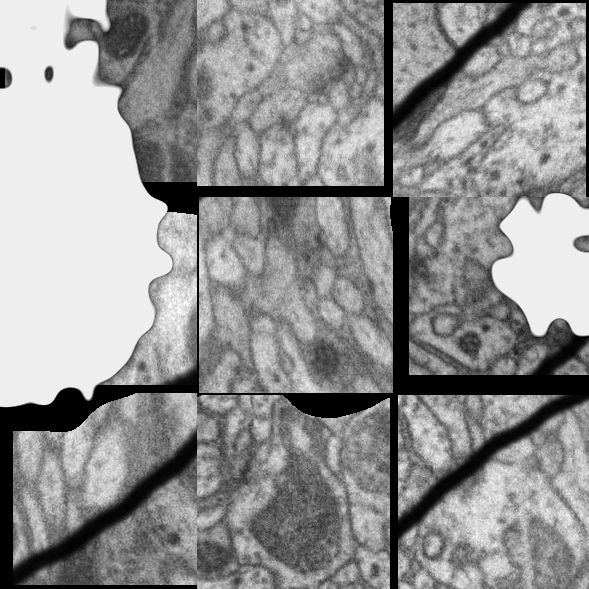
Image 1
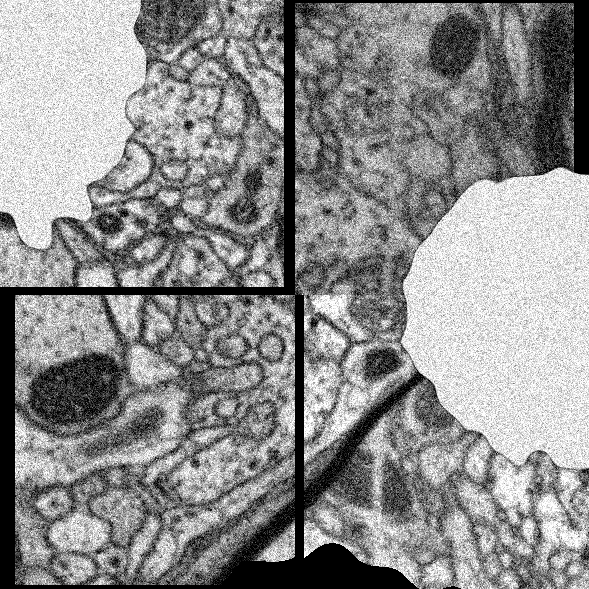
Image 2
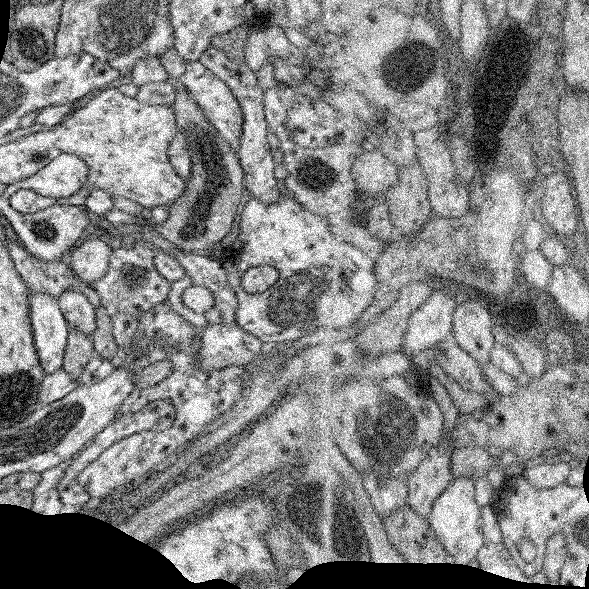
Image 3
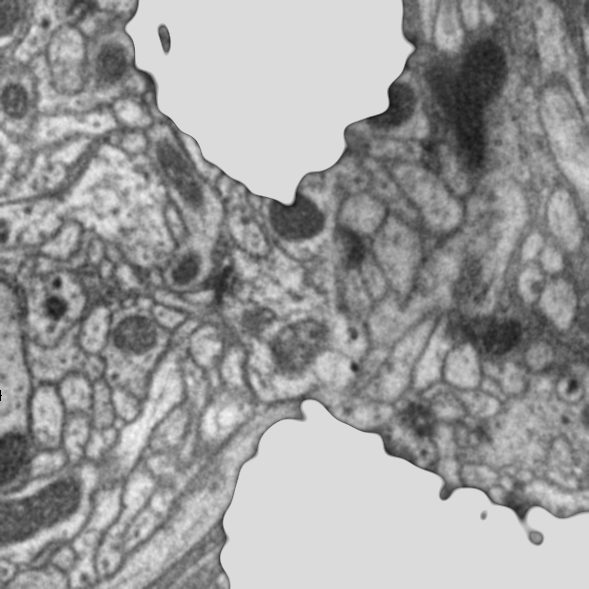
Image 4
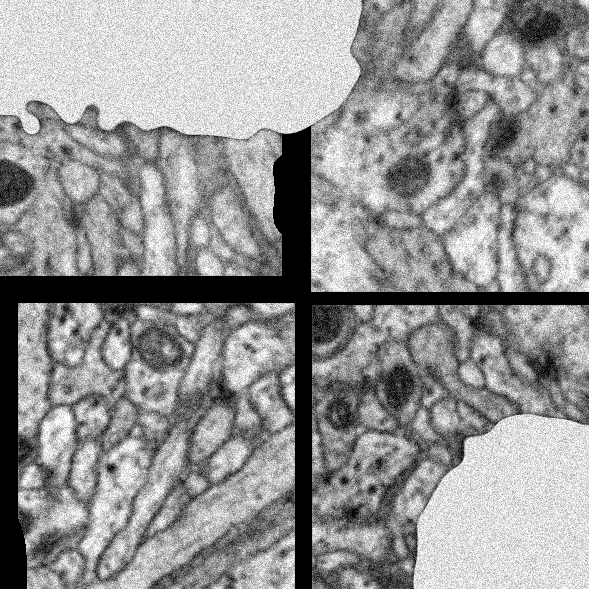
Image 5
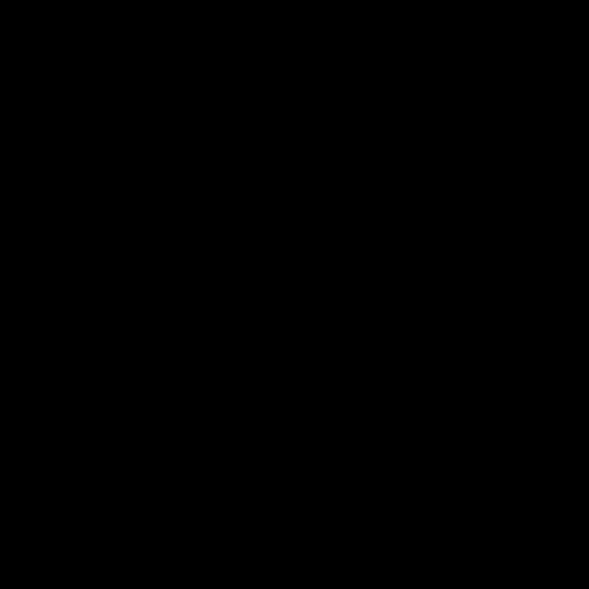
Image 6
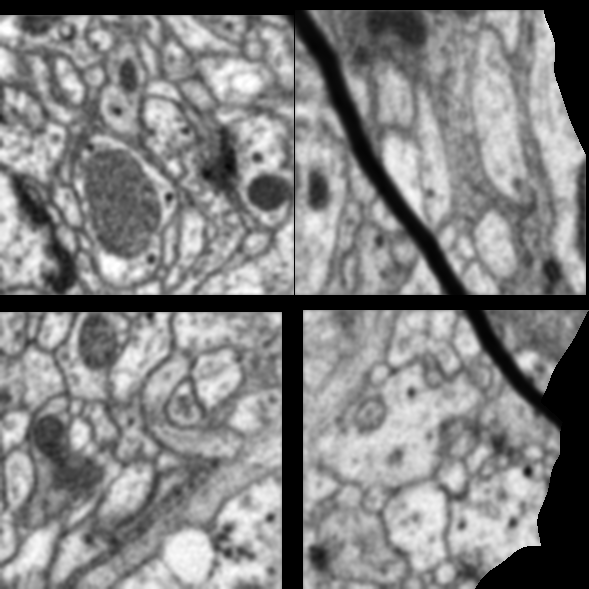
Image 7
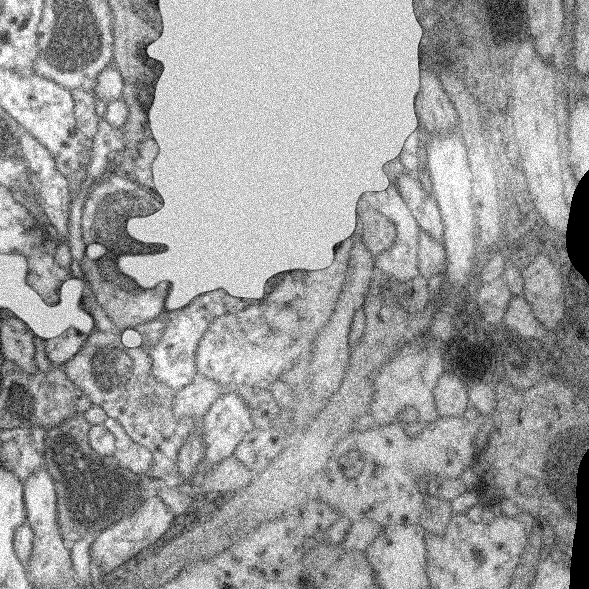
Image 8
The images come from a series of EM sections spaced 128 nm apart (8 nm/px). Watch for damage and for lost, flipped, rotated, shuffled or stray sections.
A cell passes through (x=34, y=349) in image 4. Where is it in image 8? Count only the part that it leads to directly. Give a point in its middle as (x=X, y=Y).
(x=46, y=400)

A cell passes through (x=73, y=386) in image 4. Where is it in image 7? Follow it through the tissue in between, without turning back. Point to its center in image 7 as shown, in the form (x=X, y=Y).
(x=13, y=427)

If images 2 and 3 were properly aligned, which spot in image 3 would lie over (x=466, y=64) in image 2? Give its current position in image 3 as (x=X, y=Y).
(x=423, y=82)

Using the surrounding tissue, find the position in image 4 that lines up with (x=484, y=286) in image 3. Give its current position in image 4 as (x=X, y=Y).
(x=475, y=317)

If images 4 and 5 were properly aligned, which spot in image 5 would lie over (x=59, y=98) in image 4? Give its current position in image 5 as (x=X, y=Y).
(x=383, y=405)

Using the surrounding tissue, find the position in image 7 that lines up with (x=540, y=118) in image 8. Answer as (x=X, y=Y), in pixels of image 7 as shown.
(x=500, y=92)

